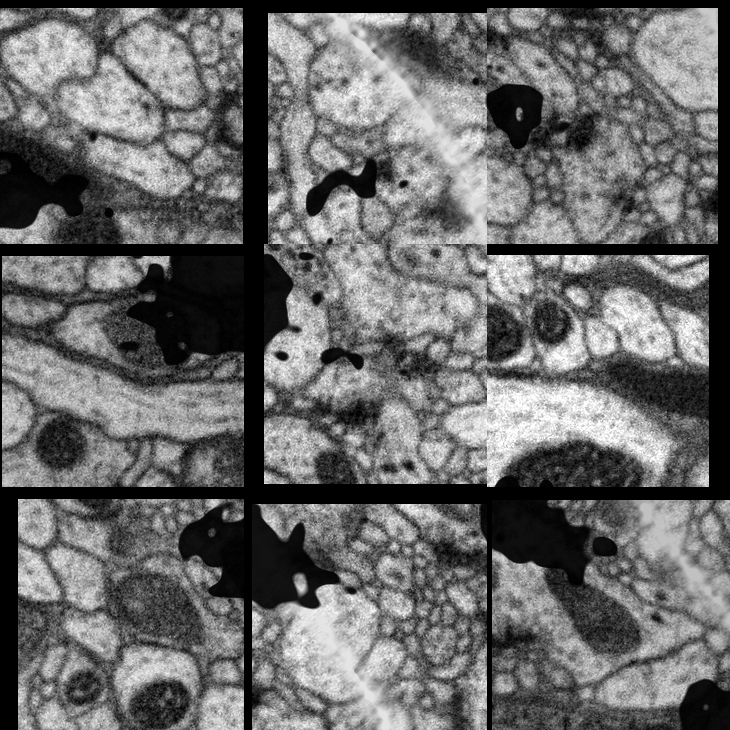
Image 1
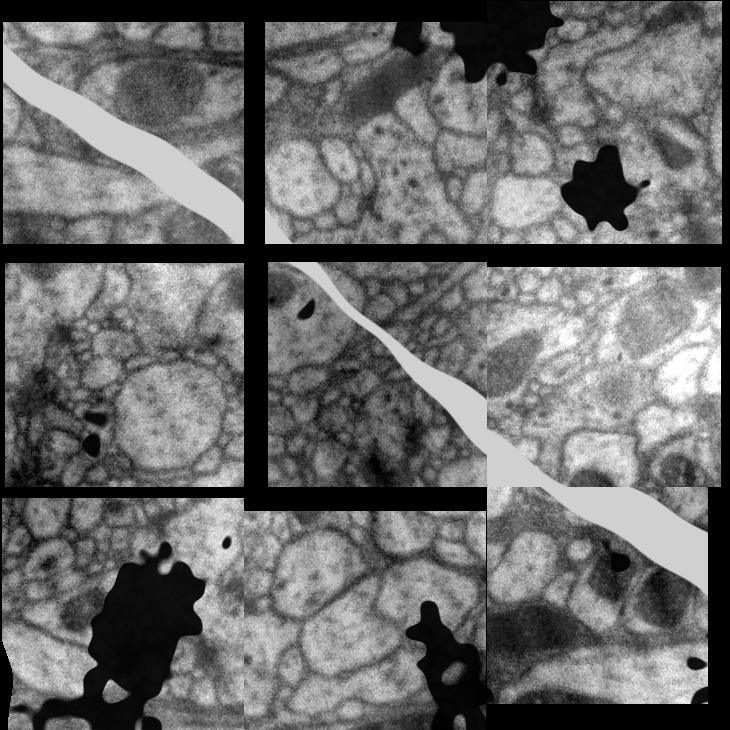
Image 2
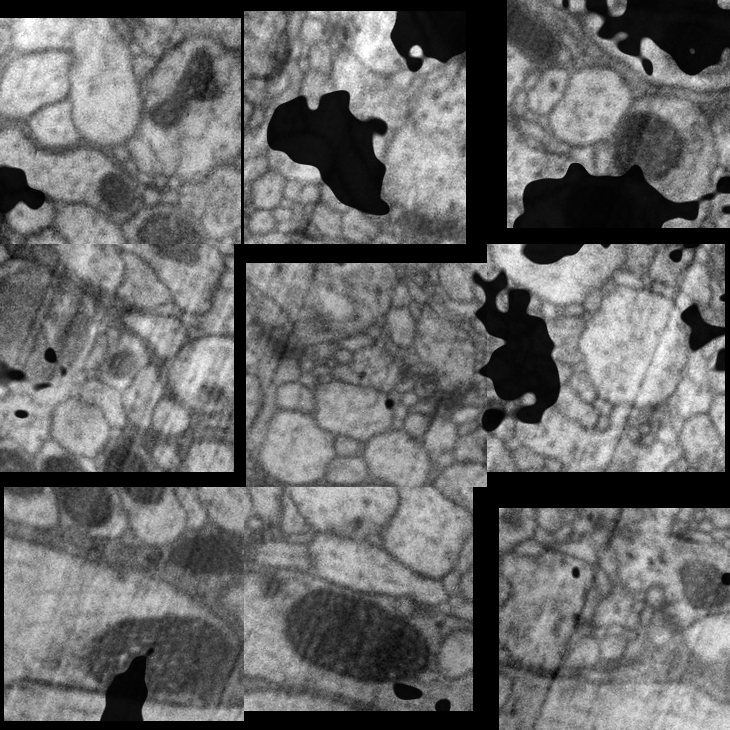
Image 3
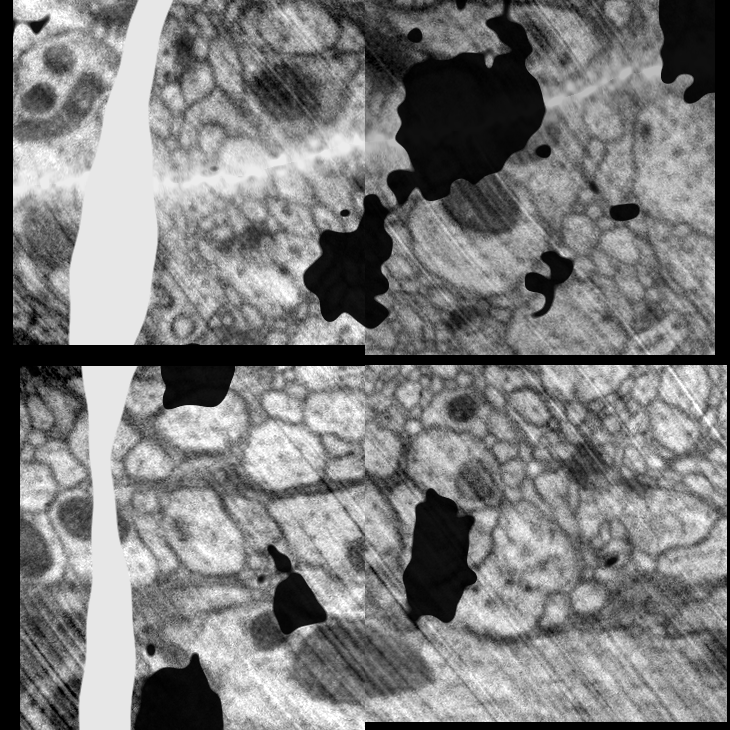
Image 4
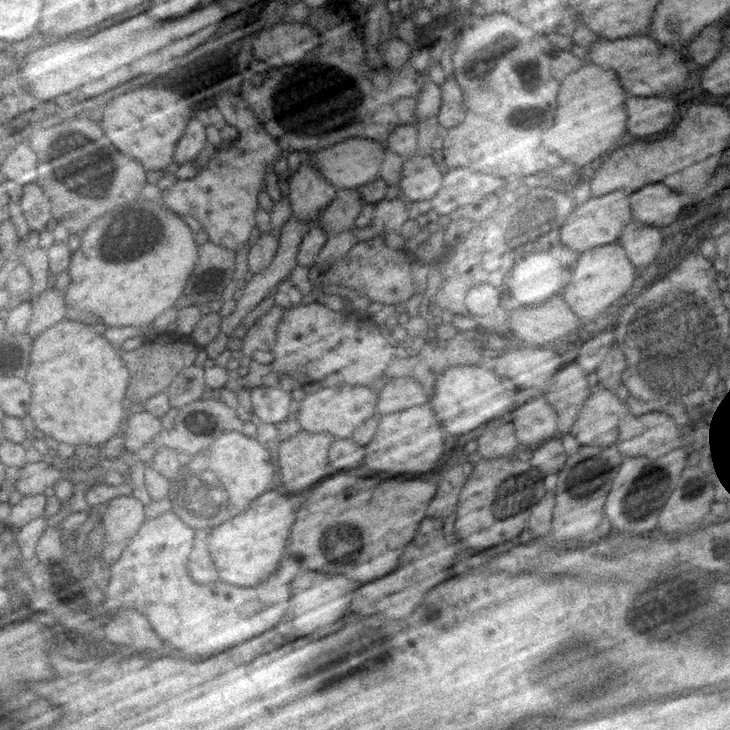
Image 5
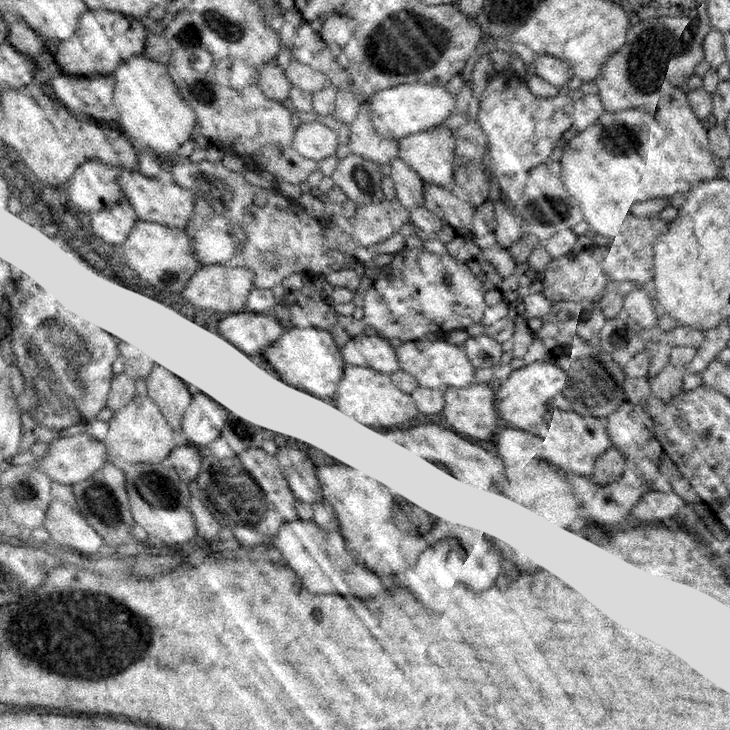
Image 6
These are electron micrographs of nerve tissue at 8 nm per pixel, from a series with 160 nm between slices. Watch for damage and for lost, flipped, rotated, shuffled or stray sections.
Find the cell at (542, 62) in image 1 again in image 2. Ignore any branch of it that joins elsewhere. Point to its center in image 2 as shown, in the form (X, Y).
(453, 356)

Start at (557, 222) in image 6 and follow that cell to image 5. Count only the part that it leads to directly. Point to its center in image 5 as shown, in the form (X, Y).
(214, 269)

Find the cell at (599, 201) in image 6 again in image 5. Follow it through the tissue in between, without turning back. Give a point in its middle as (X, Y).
(132, 264)

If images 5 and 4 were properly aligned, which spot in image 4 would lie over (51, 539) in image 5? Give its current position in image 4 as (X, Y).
(624, 501)

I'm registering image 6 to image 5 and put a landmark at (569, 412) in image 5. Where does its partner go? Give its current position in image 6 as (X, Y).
(172, 426)

